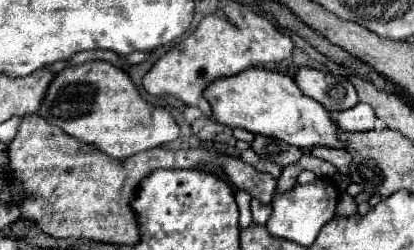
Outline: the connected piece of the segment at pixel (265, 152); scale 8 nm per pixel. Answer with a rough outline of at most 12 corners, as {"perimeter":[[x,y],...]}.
{"perimeter":[[265,135],[251,147],[261,159],[281,167],[297,163],[299,147]]}

